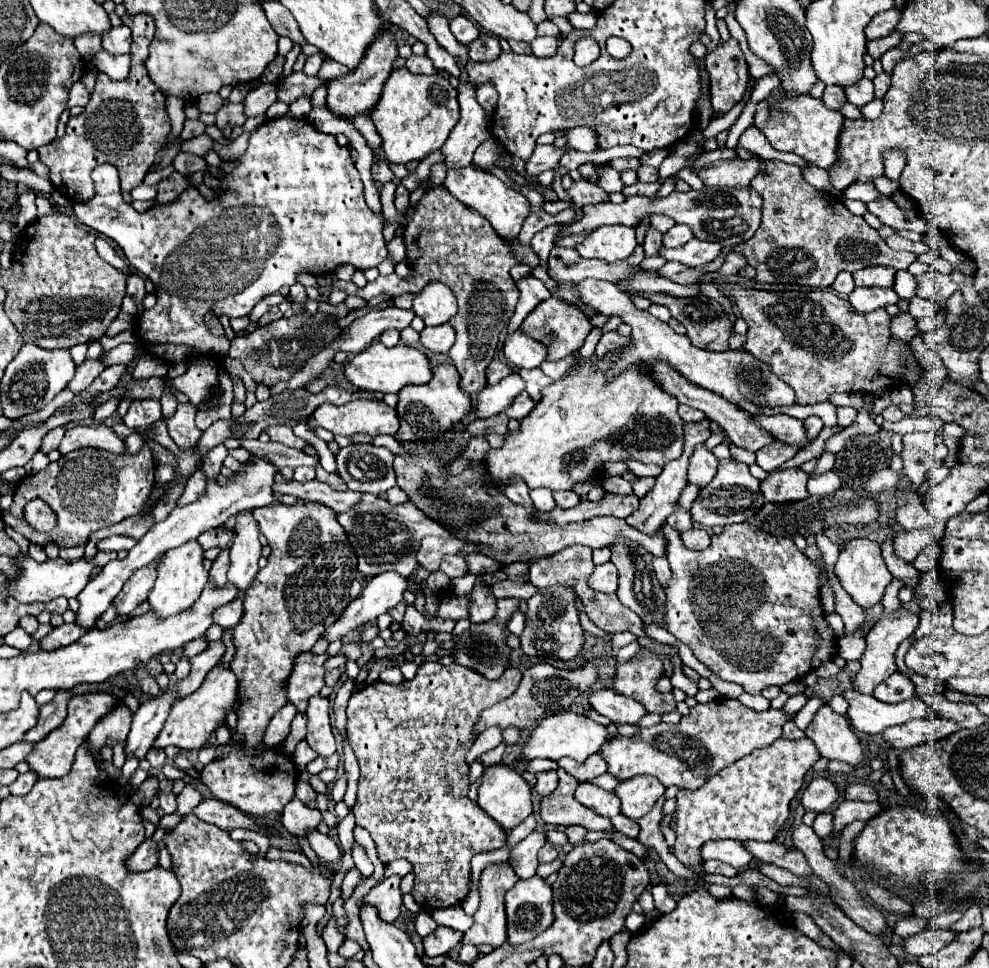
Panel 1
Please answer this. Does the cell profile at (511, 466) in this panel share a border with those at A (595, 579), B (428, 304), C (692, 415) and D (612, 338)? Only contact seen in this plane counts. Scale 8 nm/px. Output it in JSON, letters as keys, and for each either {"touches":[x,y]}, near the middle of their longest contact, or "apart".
{"A":"apart","B":"apart","C":{"touches":[678,414]},"D":{"touches":[607,355]}}

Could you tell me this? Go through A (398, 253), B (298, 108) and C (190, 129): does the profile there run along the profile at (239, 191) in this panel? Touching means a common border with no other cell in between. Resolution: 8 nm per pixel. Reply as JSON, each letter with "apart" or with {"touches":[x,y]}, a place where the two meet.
{"A":{"touches":[386,249]},"B":{"touches":[296,117]},"C":"apart"}

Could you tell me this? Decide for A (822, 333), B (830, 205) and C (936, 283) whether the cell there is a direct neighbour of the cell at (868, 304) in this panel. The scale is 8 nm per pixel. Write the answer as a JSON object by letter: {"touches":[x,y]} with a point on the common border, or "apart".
{"A":{"touches":[861,312]},"B":"apart","C":"apart"}

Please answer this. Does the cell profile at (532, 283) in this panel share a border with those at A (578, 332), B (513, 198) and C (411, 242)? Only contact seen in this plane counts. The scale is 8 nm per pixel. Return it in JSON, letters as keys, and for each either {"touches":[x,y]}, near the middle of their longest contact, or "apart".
{"A":{"touches":[533,309]},"B":"apart","C":{"touches":[515,307]}}

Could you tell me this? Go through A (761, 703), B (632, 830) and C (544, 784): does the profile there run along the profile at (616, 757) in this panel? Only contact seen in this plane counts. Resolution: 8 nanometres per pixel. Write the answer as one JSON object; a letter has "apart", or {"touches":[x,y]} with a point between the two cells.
{"A":{"touches":[751,707]},"B":"apart","C":"apart"}

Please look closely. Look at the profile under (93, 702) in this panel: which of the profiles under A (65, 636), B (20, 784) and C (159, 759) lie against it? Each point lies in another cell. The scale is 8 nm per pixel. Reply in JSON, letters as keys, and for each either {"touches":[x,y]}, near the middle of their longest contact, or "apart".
{"A":"apart","B":{"touches":[34,773]},"C":"apart"}

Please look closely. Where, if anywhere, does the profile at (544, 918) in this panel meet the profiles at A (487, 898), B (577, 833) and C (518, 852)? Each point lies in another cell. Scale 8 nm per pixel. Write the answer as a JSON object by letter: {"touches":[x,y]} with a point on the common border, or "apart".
{"A":{"touches":[505,911]},"B":"apart","C":{"touches":[527,877]}}

